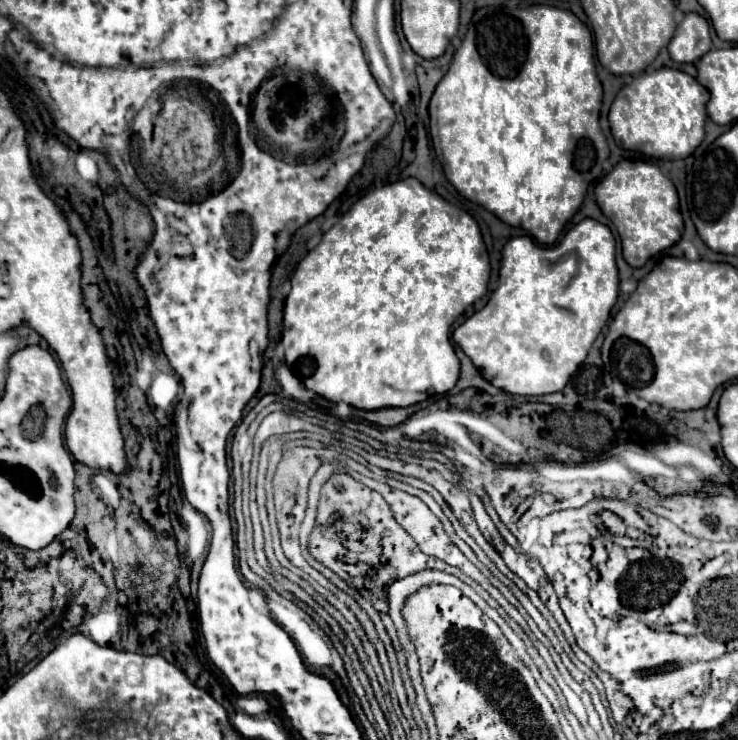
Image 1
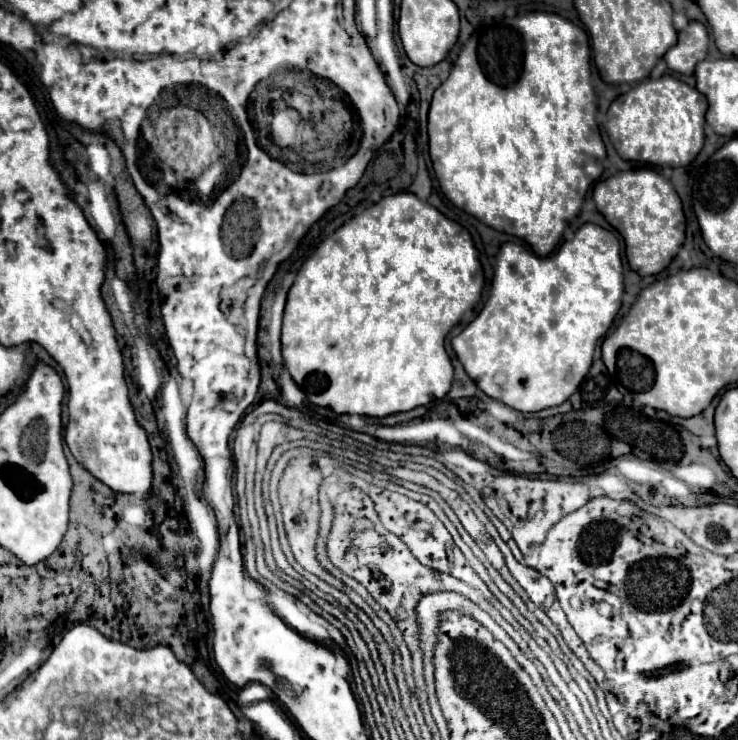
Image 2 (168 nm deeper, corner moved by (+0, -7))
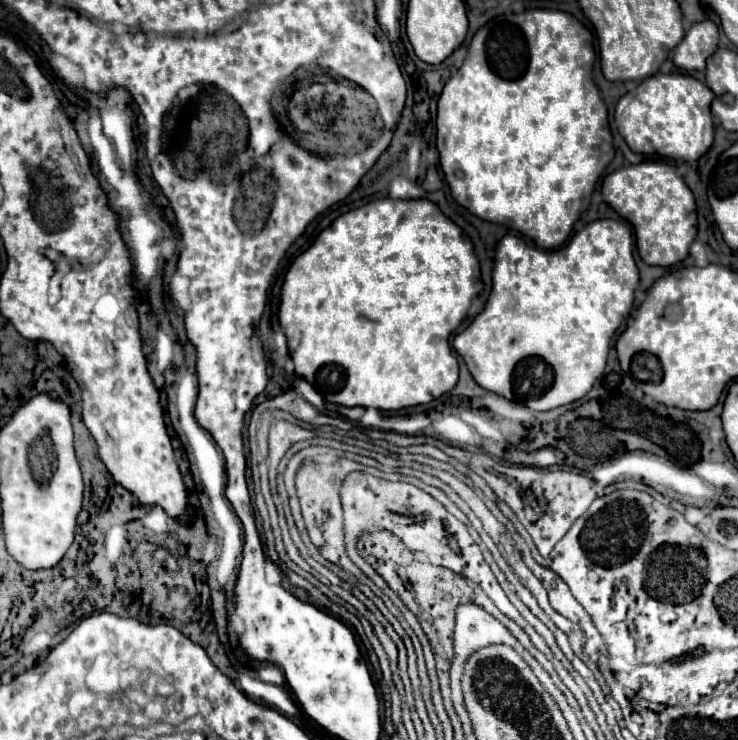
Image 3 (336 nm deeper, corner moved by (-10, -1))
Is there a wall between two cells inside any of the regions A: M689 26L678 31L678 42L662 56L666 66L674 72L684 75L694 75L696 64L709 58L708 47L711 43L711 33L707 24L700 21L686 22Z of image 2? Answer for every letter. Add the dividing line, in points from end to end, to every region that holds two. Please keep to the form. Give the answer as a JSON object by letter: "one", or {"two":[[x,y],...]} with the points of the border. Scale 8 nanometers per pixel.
{"A":"one"}

